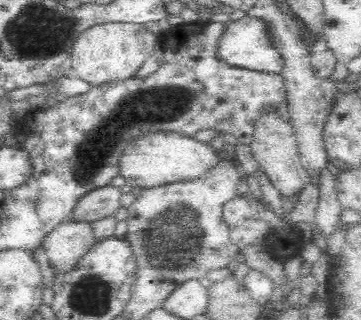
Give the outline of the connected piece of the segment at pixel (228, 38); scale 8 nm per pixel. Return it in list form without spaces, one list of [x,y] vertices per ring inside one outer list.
[[[243,17],[242,19],[233,18],[231,23],[226,23],[223,33],[217,41],[215,47],[217,60],[232,68],[250,69],[252,72],[280,73],[281,58],[277,50],[269,43],[265,26],[259,19]]]

